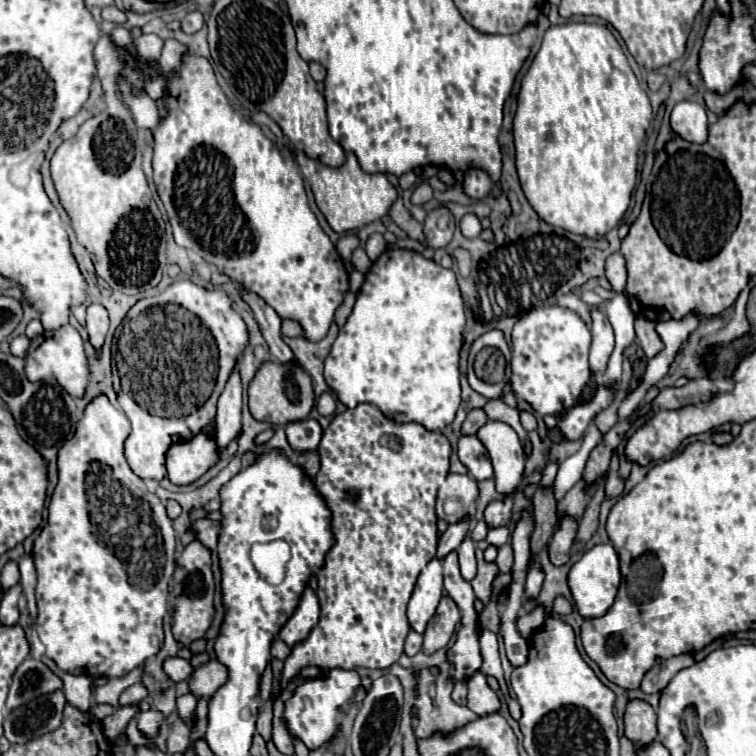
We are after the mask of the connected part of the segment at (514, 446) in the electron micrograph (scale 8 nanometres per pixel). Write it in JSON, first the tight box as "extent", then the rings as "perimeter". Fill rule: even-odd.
{"extent":[477,420,525,494],"perimeter":[[[489,420],[483,428],[479,428],[477,438],[481,438],[481,442],[485,442],[485,448],[489,450],[495,468],[497,490],[511,494],[521,482],[525,466],[525,454],[517,432],[505,422]]]}

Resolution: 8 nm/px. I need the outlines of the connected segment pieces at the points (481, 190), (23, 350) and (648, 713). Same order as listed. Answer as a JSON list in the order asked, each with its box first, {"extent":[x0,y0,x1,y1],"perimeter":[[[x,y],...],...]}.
[{"extent":[463,168,493,200],"perimeter":[[[467,168],[465,174],[463,174],[463,190],[469,198],[473,200],[483,200],[491,194],[491,188],[493,188],[493,182],[489,178],[489,174],[481,168]]]},{"extent":[11,334,31,357],"perimeter":[[[25,334],[13,338],[13,342],[11,342],[11,352],[13,352],[15,356],[25,357],[29,348],[29,342],[31,342],[31,340],[29,340]]]},{"extent":[625,700,657,746],"perimeter":[[[631,700],[625,710],[625,736],[635,746],[649,746],[657,740],[655,710],[643,700]]]}]

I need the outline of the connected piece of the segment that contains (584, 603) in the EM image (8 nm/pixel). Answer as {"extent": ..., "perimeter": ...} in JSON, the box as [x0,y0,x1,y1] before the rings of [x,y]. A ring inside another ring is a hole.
{"extent":[569,544,621,618],"perimeter":[[[599,544],[587,550],[581,560],[569,572],[569,588],[575,598],[575,606],[583,618],[599,618],[603,616],[615,600],[619,588],[621,572],[619,572],[619,556],[611,544]]]}

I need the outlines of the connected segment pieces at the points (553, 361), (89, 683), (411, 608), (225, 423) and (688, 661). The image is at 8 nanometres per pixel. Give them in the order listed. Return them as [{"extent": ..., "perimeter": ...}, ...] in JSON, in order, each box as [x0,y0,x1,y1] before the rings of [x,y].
[{"extent":[511,306,591,416],"perimeter":[[[561,306],[533,308],[515,322],[511,342],[511,386],[517,398],[527,400],[541,416],[557,416],[569,410],[591,376],[587,364],[591,334],[581,316]]]},{"extent":[43,656,93,712],"perimeter":[[[43,656],[43,662],[45,662],[53,672],[57,672],[57,674],[63,678],[63,684],[65,684],[65,686],[63,686],[63,694],[65,694],[67,702],[69,702],[71,706],[77,706],[79,710],[89,712],[91,700],[93,700],[93,678],[89,678],[89,676],[65,674],[65,672],[61,672],[61,670],[53,664],[53,660],[47,658],[47,656]]]},{"extent":[407,558,443,634],"perimeter":[[[433,558],[425,570],[421,572],[413,596],[407,606],[407,618],[415,632],[423,634],[429,620],[433,618],[437,604],[443,596],[443,576],[441,576],[441,560]]]},{"extent":[215,368,241,454],"perimeter":[[[237,368],[233,370],[223,394],[217,404],[217,426],[215,426],[215,442],[217,452],[223,454],[231,440],[237,438],[241,430],[241,380]]]},{"extent":[641,654,695,694],"perimeter":[[[681,654],[681,656],[673,656],[673,658],[667,658],[667,660],[661,660],[659,664],[655,664],[655,666],[645,674],[645,678],[643,678],[643,682],[641,682],[641,690],[643,690],[645,694],[661,692],[679,670],[691,666],[693,662],[695,662],[695,660],[693,660],[691,654]]]}]

